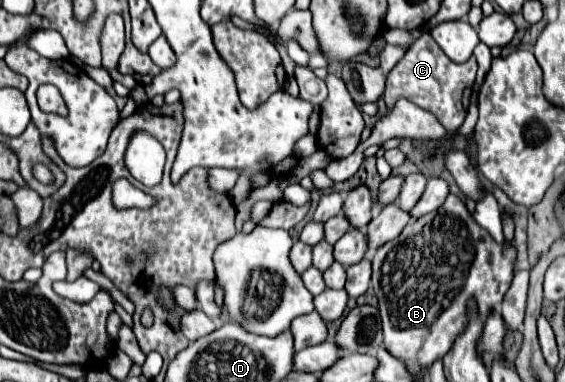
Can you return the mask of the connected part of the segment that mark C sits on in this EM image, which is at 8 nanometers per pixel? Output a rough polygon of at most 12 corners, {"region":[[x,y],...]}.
{"region":[[429,32],[389,72],[383,100],[407,98],[447,130],[409,138],[433,158],[467,116],[475,58],[447,60]]}

